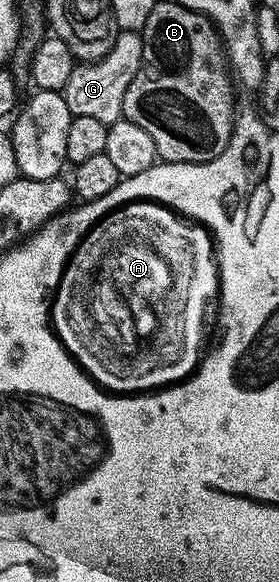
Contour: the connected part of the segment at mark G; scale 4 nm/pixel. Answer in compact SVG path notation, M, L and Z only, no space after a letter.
M124 29L119 34L116 40L111 40L112 48L101 59L96 59L93 63L80 61L75 64L70 79L62 90L66 105L73 116L96 117L107 125L122 118L126 89L130 89L130 81L134 81L140 62L144 59L144 40L134 31Z

